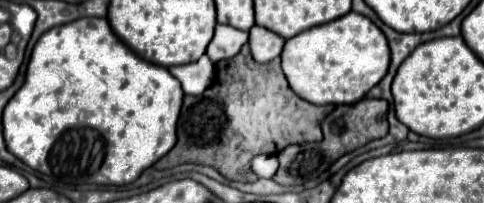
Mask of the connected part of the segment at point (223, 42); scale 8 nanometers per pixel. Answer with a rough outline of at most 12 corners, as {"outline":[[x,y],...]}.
{"outline":[[218,24],[206,54],[212,62],[234,58],[248,32]]}

